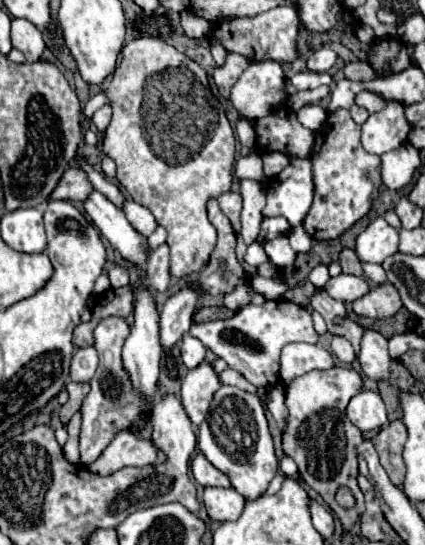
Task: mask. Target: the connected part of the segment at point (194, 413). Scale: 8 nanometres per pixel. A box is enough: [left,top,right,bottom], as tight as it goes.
[180,361,220,425]

